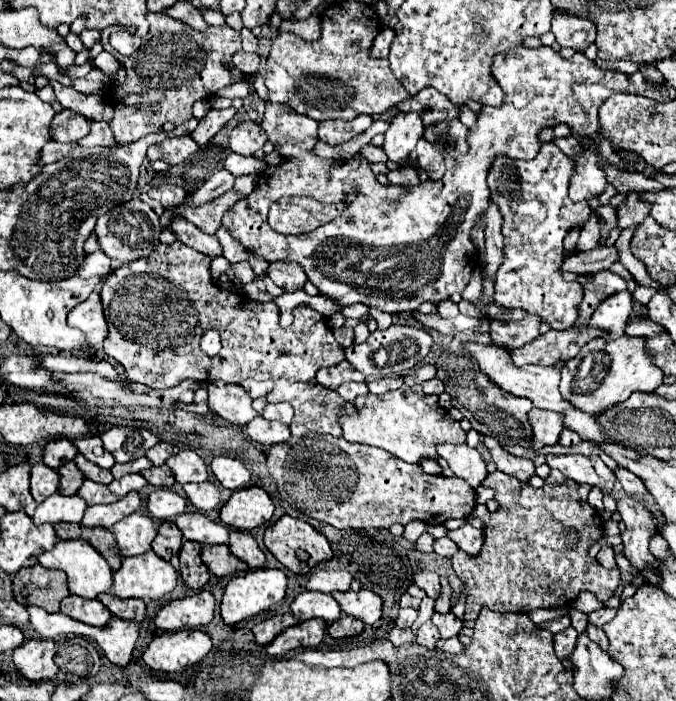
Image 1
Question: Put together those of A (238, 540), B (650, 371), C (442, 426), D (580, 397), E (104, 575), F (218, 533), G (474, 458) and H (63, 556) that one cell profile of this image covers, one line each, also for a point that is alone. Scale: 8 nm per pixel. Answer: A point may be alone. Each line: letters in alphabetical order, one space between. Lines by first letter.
A
B D
C
E H
F
G

